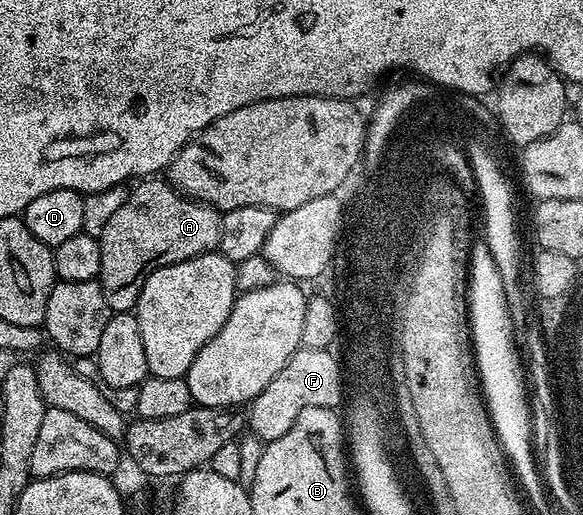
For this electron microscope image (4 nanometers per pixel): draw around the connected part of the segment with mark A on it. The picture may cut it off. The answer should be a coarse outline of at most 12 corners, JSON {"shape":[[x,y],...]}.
{"shape":[[166,178],[130,188],[97,237],[112,312],[157,269],[214,252],[222,214]]}

